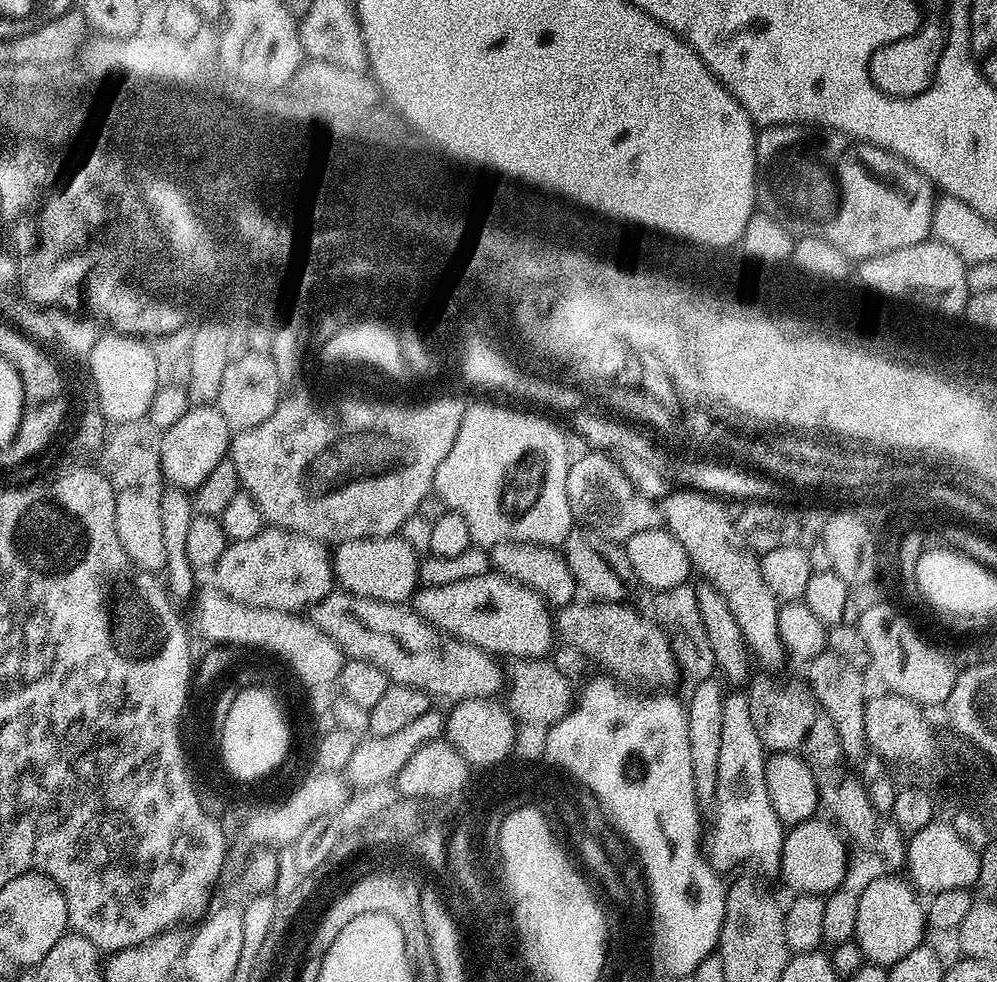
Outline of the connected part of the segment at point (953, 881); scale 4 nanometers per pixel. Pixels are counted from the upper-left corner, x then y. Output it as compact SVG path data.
M933 822L922 830L911 833L908 845L907 875L921 893L931 894L942 890L971 889L980 879L980 853L975 852L958 834L951 823Z

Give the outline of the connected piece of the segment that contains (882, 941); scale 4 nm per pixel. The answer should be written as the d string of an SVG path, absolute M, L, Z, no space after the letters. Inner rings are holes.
M884 874L872 880L858 892L858 926L854 937L869 964L891 966L898 958L906 958L910 950L925 943L926 908L917 889L907 879L899 880L899 875Z

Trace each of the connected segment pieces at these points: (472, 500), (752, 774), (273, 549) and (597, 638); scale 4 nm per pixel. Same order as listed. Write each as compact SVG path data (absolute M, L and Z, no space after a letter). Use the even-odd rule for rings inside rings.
M468 404L464 410L464 417L462 418L462 426L458 430L458 438L454 438L454 446L450 446L450 454L446 454L446 458L442 458L442 466L438 466L438 470L434 474L434 482L432 483L435 495L440 495L440 500L444 503L443 507L450 512L457 512L458 514L462 514L462 518L466 518L466 522L470 526L470 534L472 535L473 541L477 545L480 546L491 546L493 544L497 544L498 542L506 542L507 540L513 540L514 542L534 542L535 544L551 544L553 546L563 545L564 539L570 534L570 530L574 527L574 517L572 514L572 507L570 506L570 498L566 494L566 474L568 473L568 465L570 463L570 455L568 456L568 442L564 438L561 425L559 423L547 420L546 418L542 418L541 416L535 416L534 413L521 410L519 412L516 408L503 408L500 404ZM522 448L526 450L526 448L534 448L537 452L542 453L545 449L549 449L549 457L550 457L550 476L548 476L548 480L544 480L544 492L542 494L538 494L538 502L540 504L536 504L536 508L534 508L534 514L538 514L538 526L524 526L524 522L520 520L490 520L490 518L496 518L496 516L490 516L490 514L494 514L496 510L498 510L498 494L500 494L500 478L502 478L502 472L506 470L506 466L508 464L512 464L518 456L520 456L520 452L522 452ZM476 450L482 450L482 456L484 456L484 450L488 450L486 454L494 454L494 458L498 458L498 480L496 480L496 476L492 478L492 480L476 480Z
M740 690L729 691L724 697L724 709L722 710L722 747L718 753L716 799L711 809L713 810L712 829L709 832L707 829L702 840L702 851L708 863L721 874L727 874L731 868L736 868L739 864L753 864L757 868L755 869L757 873L765 872L768 876L775 877L780 871L786 828L780 823L778 814L774 814L770 802L770 790L766 790L765 759L764 739L754 726L754 718L750 718L747 695Z
M268 526L252 538L229 543L214 565L215 583L224 595L243 604L300 614L334 591L334 556L328 548L317 536Z
M628 602L580 603L563 605L554 616L555 627L567 643L578 646L589 661L597 660L607 675L625 686L636 690L675 689L672 687L680 676L676 652L668 641L669 633L651 615L643 616Z

